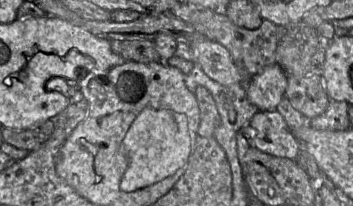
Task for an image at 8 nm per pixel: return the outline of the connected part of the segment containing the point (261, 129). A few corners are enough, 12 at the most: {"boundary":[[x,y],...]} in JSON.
{"boundary":[[278,111],[250,120],[252,147],[297,158],[299,141]]}

